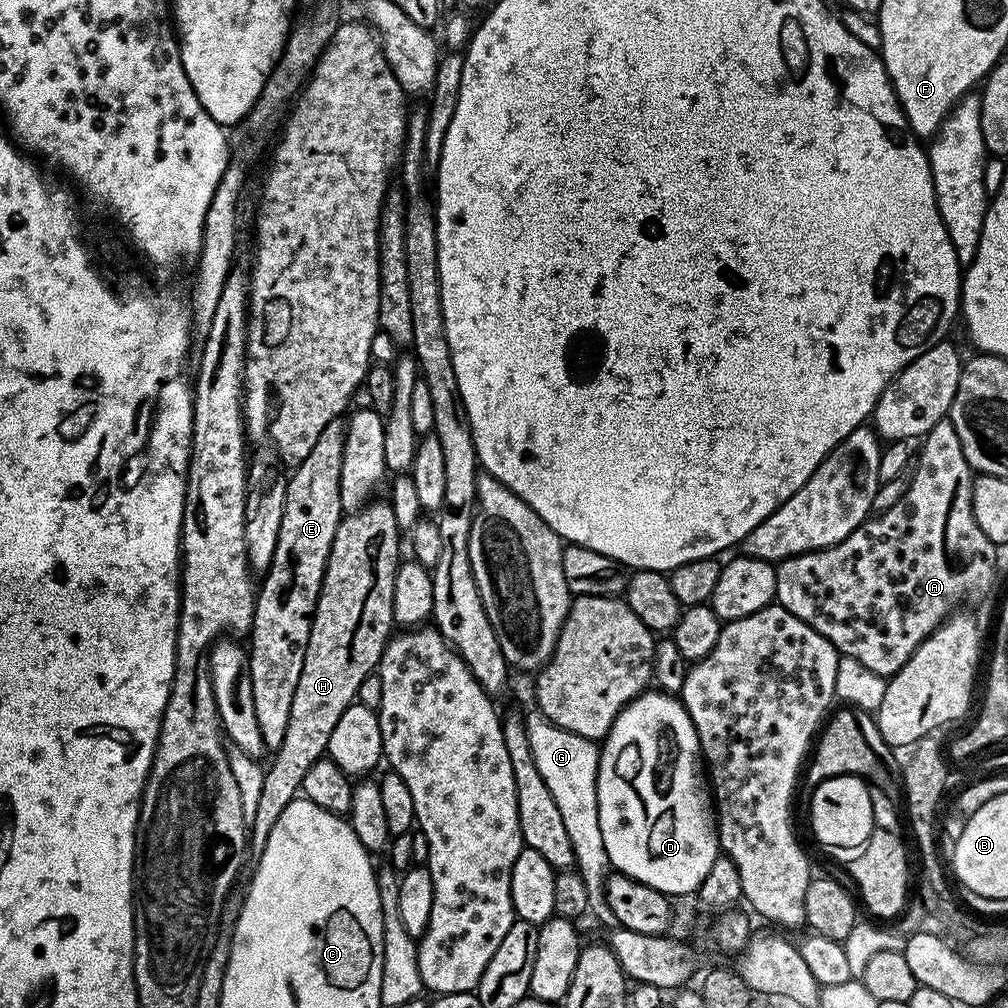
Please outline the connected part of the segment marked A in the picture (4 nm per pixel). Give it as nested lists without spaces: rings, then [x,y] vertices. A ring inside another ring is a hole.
[[[945,418],[939,420],[934,427],[928,431],[927,436],[923,437],[921,448],[918,448],[918,459],[915,461],[916,472],[911,473],[912,481],[906,490],[906,494],[890,510],[873,515],[871,518],[860,524],[852,531],[846,539],[838,542],[829,548],[823,548],[817,552],[804,552],[800,556],[791,556],[785,560],[779,561],[775,565],[776,569],[776,599],[775,603],[781,604],[790,614],[794,614],[802,622],[806,622],[818,634],[822,634],[835,646],[836,651],[841,657],[849,656],[861,663],[866,670],[883,678],[895,676],[902,666],[918,650],[918,646],[927,636],[935,632],[949,616],[957,611],[956,608],[963,600],[976,600],[979,596],[984,596],[992,588],[992,583],[996,580],[996,552],[997,545],[992,543],[986,534],[982,534],[982,526],[974,518],[974,506],[972,505],[972,482],[974,479],[974,470],[968,465],[966,454],[962,450],[962,442],[958,442],[958,430],[954,430],[951,419]]]

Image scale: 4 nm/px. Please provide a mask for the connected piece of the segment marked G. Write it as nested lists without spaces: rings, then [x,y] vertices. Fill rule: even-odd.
[[[529,719],[527,725],[530,750],[534,754],[538,774],[542,774],[542,782],[550,786],[554,802],[558,802],[558,811],[562,814],[562,822],[566,822],[566,830],[570,833],[570,842],[574,846],[575,867],[588,888],[588,899],[592,902],[599,901],[604,891],[606,873],[610,868],[602,842],[602,830],[598,826],[596,768],[600,764],[600,753],[593,741],[562,730],[546,719],[535,719]]]

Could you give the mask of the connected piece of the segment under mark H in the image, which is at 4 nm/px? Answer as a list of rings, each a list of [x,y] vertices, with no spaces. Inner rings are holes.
[[[391,503],[375,504],[345,515],[334,534],[334,546],[330,550],[322,590],[318,594],[318,606],[316,613],[312,615],[310,642],[306,646],[302,674],[298,674],[298,686],[294,686],[294,702],[290,702],[290,722],[286,726],[286,738],[282,738],[282,746],[275,749],[276,761],[267,765],[258,810],[255,811],[254,824],[250,827],[250,835],[246,840],[246,856],[251,863],[259,863],[260,856],[266,850],[266,838],[270,838],[270,830],[274,830],[274,822],[278,822],[282,810],[286,810],[286,806],[297,799],[302,778],[306,778],[306,770],[310,770],[310,766],[314,766],[314,762],[321,760],[327,753],[330,734],[334,734],[338,718],[346,714],[349,706],[357,703],[362,680],[379,669],[384,647],[393,635],[394,578],[402,560],[402,531],[395,520]]]

